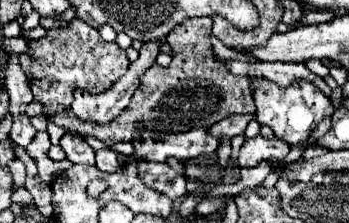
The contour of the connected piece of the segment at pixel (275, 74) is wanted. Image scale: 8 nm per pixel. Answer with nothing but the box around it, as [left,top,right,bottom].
[226,61,332,97]

